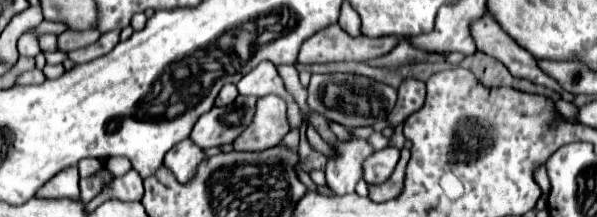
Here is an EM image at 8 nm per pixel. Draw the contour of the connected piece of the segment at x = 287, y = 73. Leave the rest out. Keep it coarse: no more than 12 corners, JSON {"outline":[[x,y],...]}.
{"outline":[[280,64],[286,90],[294,96],[300,111],[309,116],[307,90],[300,86],[294,64]]}

